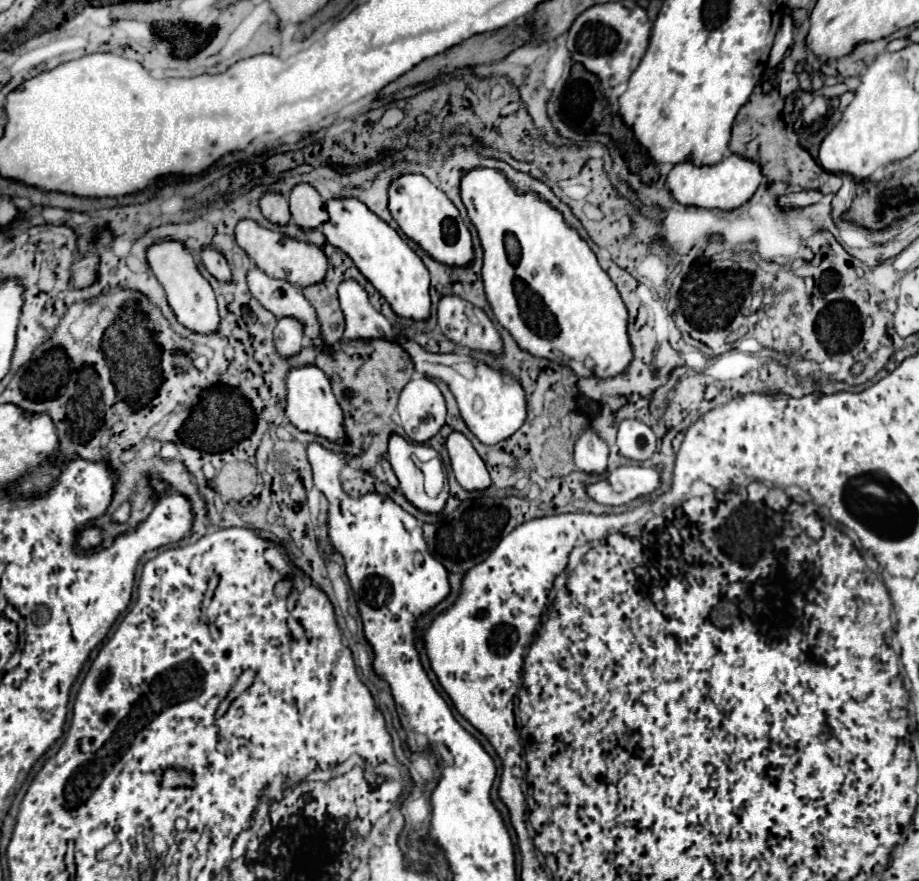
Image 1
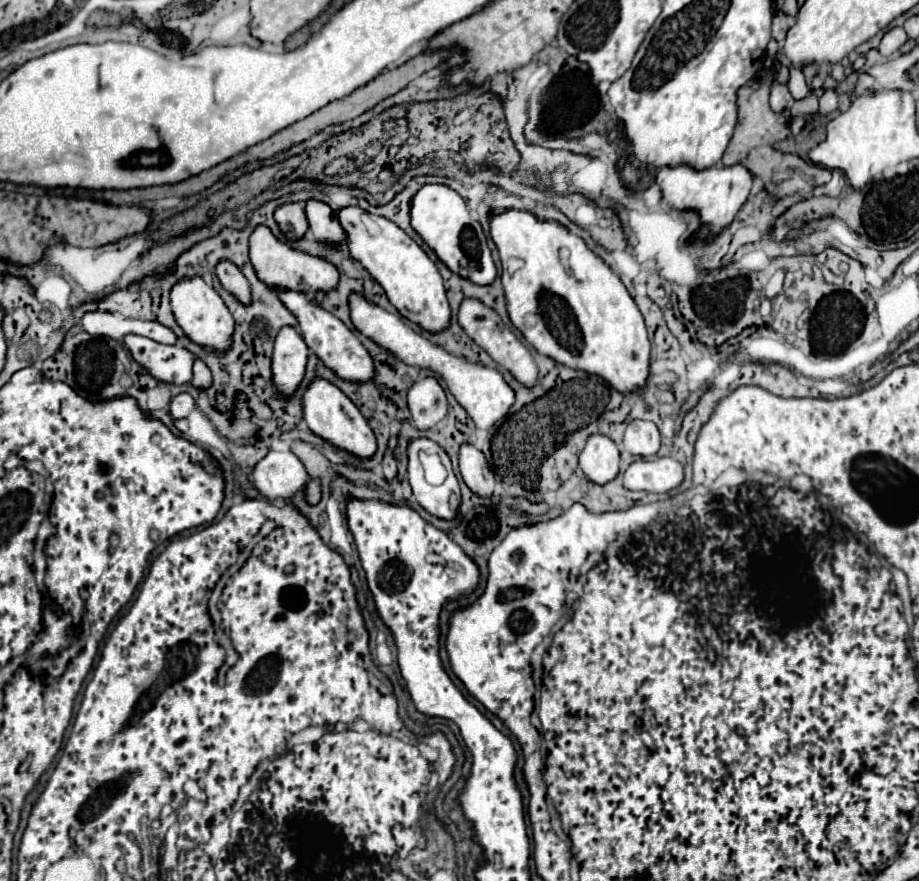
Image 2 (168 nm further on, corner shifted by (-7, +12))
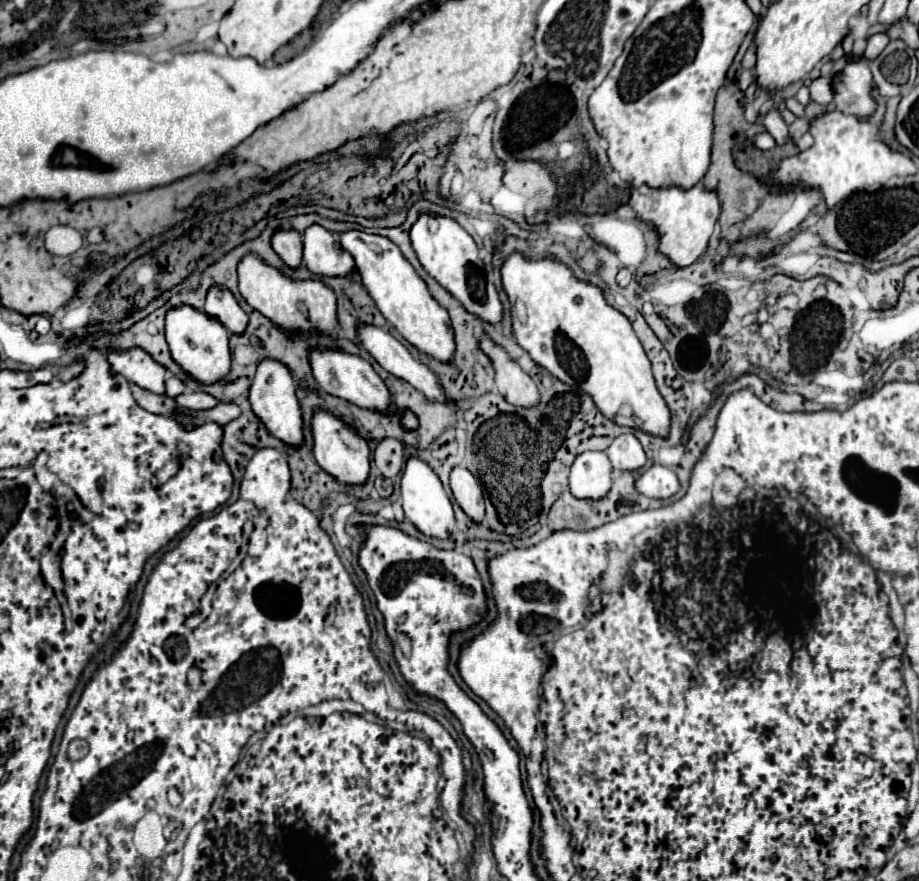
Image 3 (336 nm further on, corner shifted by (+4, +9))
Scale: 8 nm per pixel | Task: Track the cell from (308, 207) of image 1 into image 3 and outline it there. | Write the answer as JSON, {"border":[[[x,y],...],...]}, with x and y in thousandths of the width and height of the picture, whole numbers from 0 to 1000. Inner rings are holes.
{"border":[[[337,257],[331,263],[331,297],[339,311],[346,313],[387,313],[383,291],[370,279],[368,270],[350,257]]]}

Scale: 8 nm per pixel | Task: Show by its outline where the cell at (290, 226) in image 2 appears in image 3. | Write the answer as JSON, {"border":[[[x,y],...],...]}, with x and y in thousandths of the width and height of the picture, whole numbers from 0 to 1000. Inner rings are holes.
{"border":[[[305,261],[298,266],[296,281],[311,302],[324,304],[329,300],[329,270],[322,261]]]}

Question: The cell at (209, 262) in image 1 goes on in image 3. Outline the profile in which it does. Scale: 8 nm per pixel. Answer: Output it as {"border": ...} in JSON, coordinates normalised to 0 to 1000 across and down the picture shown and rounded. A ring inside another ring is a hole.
{"border":[[[239,325],[229,327],[222,345],[222,356],[235,361],[250,379],[266,379],[270,370],[268,354],[259,347],[255,336]]]}

